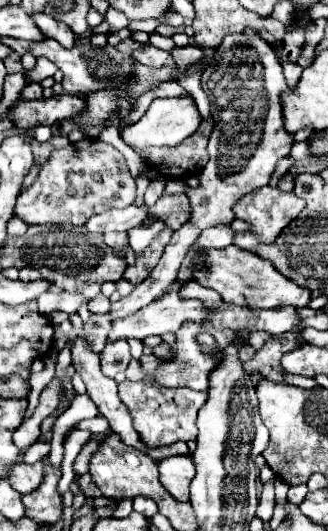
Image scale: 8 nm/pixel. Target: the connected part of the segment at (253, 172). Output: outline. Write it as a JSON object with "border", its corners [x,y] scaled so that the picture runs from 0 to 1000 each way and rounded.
{"border":[[[695,66],[665,89],[646,126],[616,137],[616,168],[640,186],[652,243],[634,269],[640,303],[604,330],[610,348],[598,356],[573,356],[567,363],[585,382],[585,409],[524,439],[494,488],[451,518],[451,525],[421,533],[390,559],[341,571],[341,586],[329,593],[280,593],[274,605],[256,608],[256,631],[293,665],[305,665],[323,650],[335,608],[360,597],[415,589],[421,582],[500,556],[506,544],[537,529],[555,488],[598,458],[604,443],[628,427],[701,420],[701,394],[713,382],[750,363],[817,348],[841,307],[884,288],[890,254],[866,247],[854,202],[854,175],[878,171],[878,160],[866,153],[860,122],[841,111],[835,92],[793,66]]]}

